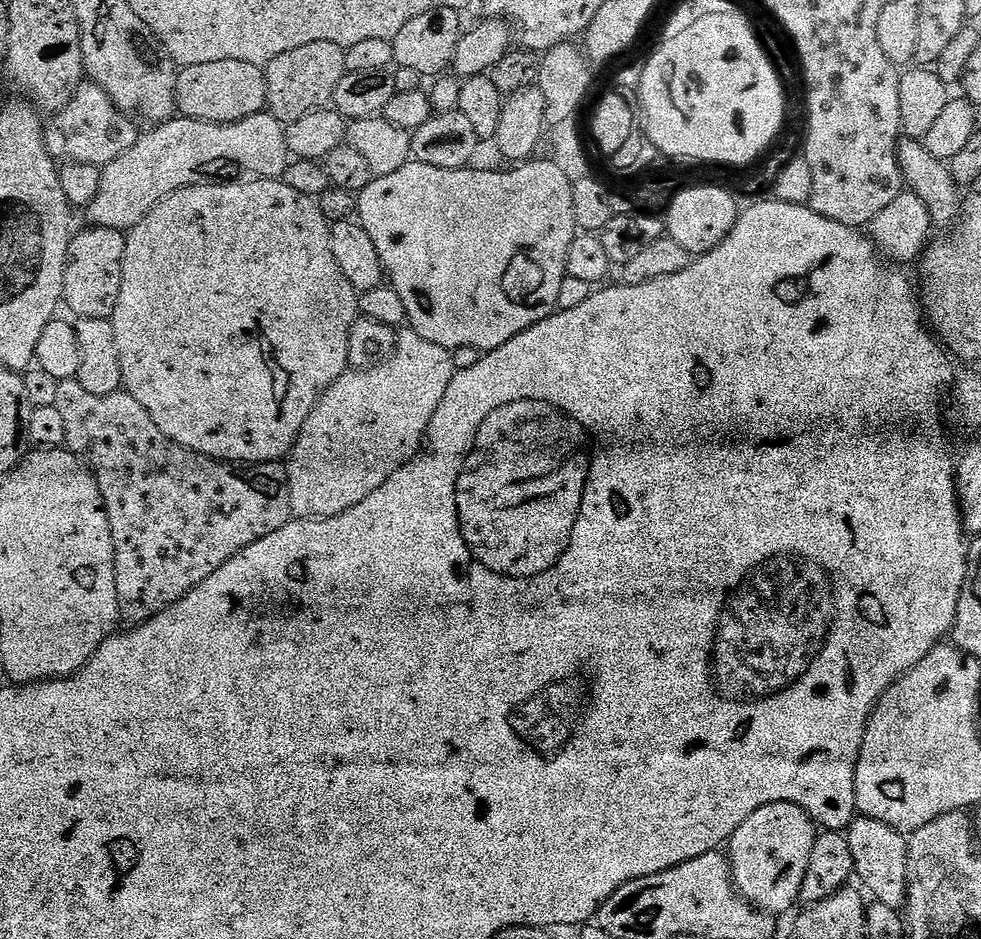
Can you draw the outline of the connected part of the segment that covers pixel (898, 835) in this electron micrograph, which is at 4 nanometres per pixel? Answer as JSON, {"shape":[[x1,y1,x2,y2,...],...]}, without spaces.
{"shape":[[857,815,846,829,850,858,854,858,854,876,864,883,863,891,872,900,883,902,885,906,903,909,908,900,908,842,905,833,886,826,869,816]]}

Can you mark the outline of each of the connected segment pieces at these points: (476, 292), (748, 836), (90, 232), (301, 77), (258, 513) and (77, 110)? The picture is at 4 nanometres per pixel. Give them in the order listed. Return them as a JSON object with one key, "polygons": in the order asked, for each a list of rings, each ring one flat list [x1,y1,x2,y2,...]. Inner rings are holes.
{"polygons":[[[533,158,527,162,517,163,509,172,491,172,488,168,455,168,442,170,438,166,426,166,422,162,412,160,402,170,394,170,394,174,377,176,372,179,370,186,366,186,358,193,360,200,356,204,355,215,358,223,370,234,378,249,378,258,382,258,382,266,387,283,391,284,398,295,402,297,402,306,406,306,407,323,415,332,422,334,426,342,434,342,434,346,442,346,449,350,470,346,477,348,482,354,487,354,510,342,518,334,525,332,533,324,541,324,547,316,557,311,558,289,562,286,566,270,566,254,570,254,570,242,578,234,576,219,574,218,574,194,572,181,558,168,551,158]],[[771,804,762,806,762,810,754,810,726,845,728,863,732,865,732,881,740,895,769,914,790,911,800,900,802,881,806,878,806,866,810,866,810,854,817,835,817,825,796,804]],[[85,227,85,232,77,231,68,244,68,261,64,271,63,303,73,312,73,317,102,318,111,320,114,310,118,308,118,290,122,290,122,266,124,265,124,251,126,250,125,233,113,228]],[[309,42,307,46,298,46,298,50,278,54,278,58,264,68,267,111,277,120,287,122,329,107,338,82,344,77,344,53,345,49,334,46,334,42]],[[61,380,58,386,56,409,62,417,62,423,66,429,64,443,68,451,79,456,92,469,104,499,104,509,108,515,110,534,114,542,118,610,121,621,125,625,145,624,150,618,162,614,162,610,174,606,174,602,178,602,182,598,186,598,186,594,190,594,190,590,194,590,194,586,206,582,206,578,210,578,210,574,214,574,214,570,218,570,218,566,230,562,230,558,234,558,234,554,246,550,246,546,254,546,254,542,266,538,266,534,274,534,274,530,282,530,282,526,286,526,289,520,293,519,288,470,283,463,237,466,223,460,203,456,197,452,191,452,190,449,183,448,181,444,175,444,170,438,166,438,166,434,162,434,162,430,158,430,158,426,154,426,154,418,150,418,150,414,146,414,146,410,142,410,140,403,134,402,131,394,123,390,105,396,89,394,77,380]],[[91,82,80,84,78,90,74,90,74,98,70,98,70,102,66,102,66,106,47,121,44,129,46,150,53,160,73,160,97,166,114,162,118,154,126,154,126,150,136,144,137,135,137,121,120,112,112,99]]]}

